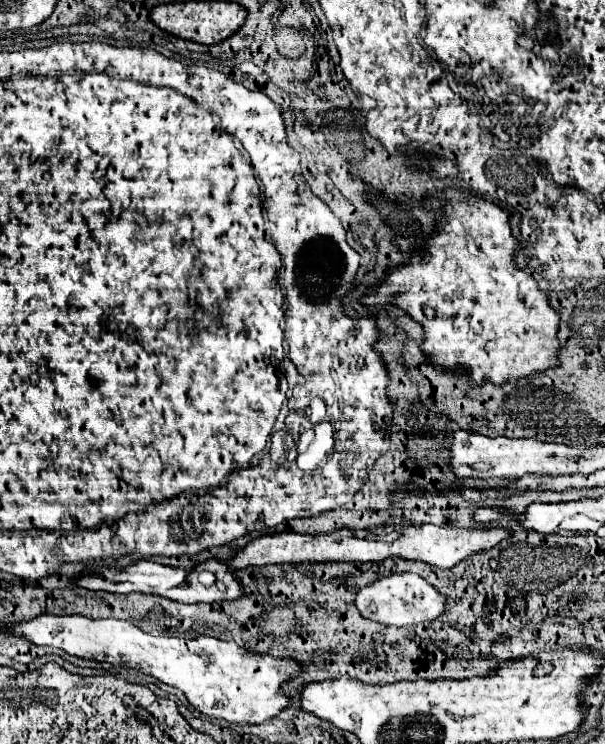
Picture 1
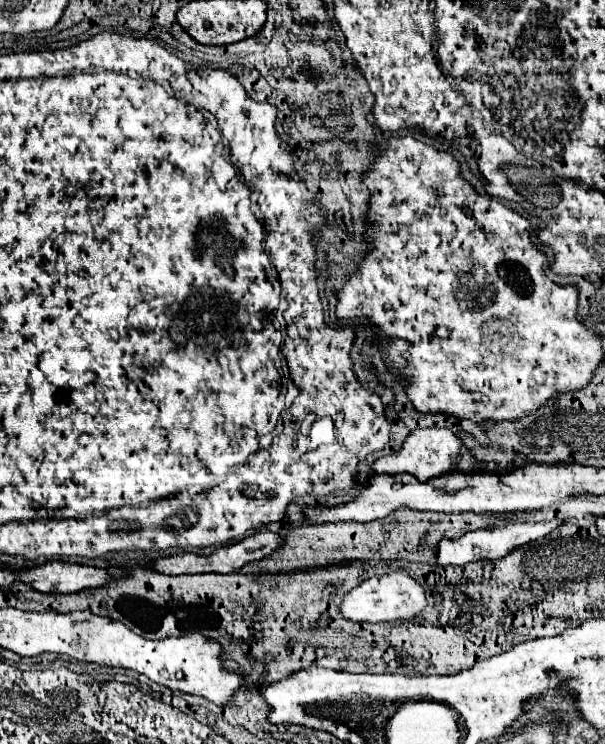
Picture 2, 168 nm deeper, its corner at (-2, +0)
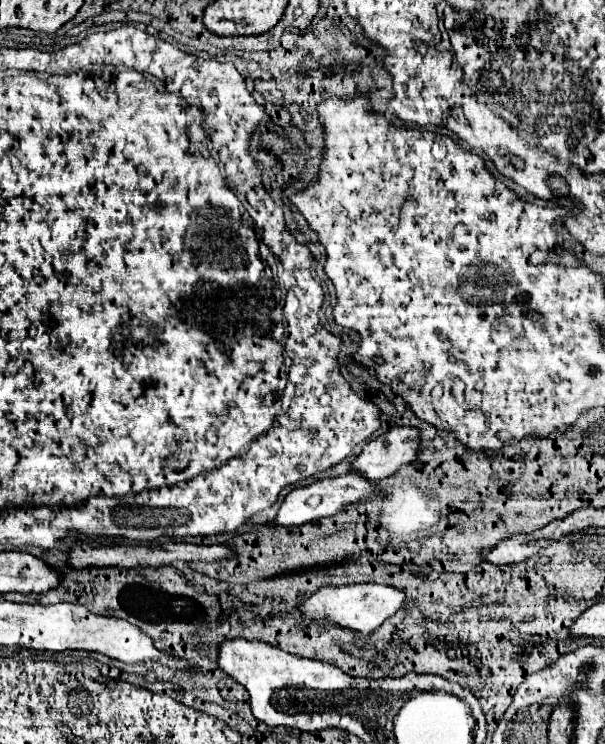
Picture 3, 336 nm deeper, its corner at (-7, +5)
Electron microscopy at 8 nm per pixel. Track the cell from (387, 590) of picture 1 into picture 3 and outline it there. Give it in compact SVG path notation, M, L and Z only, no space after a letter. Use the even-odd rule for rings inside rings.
M346 584L346 586L322 586L316 594L312 594L308 600L298 604L298 610L304 616L304 626L308 628L314 620L322 622L328 620L330 624L336 624L340 628L350 628L358 636L368 638L384 620L394 616L404 602L404 592L386 586L386 584Z

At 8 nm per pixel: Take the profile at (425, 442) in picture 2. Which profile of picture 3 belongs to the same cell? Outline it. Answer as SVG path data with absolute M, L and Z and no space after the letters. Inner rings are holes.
M394 426L364 446L364 450L352 462L352 472L358 472L368 480L386 478L416 458L418 444L420 430Z

